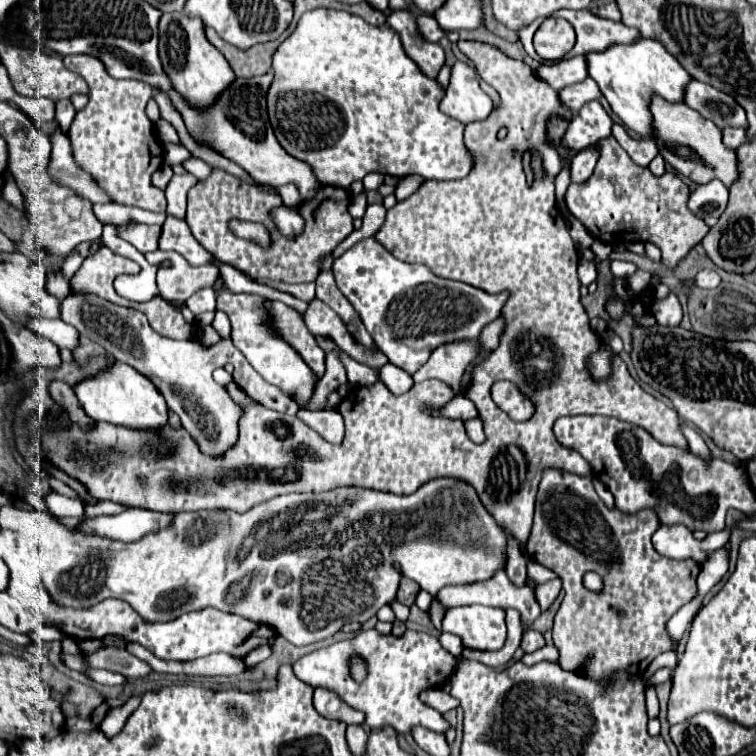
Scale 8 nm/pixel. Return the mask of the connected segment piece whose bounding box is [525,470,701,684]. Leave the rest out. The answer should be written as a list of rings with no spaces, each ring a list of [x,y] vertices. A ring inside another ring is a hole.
[[[561,470],[543,472],[537,494],[535,520],[525,548],[531,560],[551,568],[563,580],[565,598],[553,626],[553,640],[561,652],[559,666],[563,670],[607,684],[609,678],[619,670],[631,676],[643,676],[655,656],[677,648],[673,638],[667,634],[667,620],[697,596],[697,576],[701,572],[701,564],[695,560],[671,560],[661,556],[651,544],[651,536],[659,524],[659,516],[653,510],[625,514],[617,508],[607,508],[597,496],[591,478],[581,478]],[[587,572],[597,572],[601,576],[603,588],[599,592],[591,592],[583,586],[583,574]]]

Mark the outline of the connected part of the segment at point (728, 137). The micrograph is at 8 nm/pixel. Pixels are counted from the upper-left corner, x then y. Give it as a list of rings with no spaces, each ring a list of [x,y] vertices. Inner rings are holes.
[[[723,128],[721,134],[723,134],[723,144],[731,150],[737,150],[739,146],[745,144],[747,128]]]

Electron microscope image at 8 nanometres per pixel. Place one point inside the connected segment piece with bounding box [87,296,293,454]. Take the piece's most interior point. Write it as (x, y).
(181, 371)

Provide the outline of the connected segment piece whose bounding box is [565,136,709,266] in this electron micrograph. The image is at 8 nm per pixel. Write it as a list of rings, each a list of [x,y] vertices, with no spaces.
[[[613,136],[601,140],[599,146],[601,160],[593,176],[580,184],[572,183],[567,189],[565,202],[569,213],[579,218],[595,238],[613,246],[651,240],[661,248],[663,262],[675,266],[709,232],[709,226],[687,208],[687,184],[673,172],[657,178],[649,168],[637,166]]]

